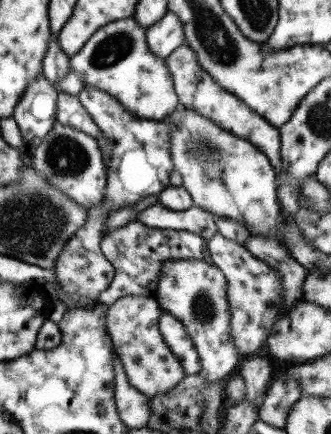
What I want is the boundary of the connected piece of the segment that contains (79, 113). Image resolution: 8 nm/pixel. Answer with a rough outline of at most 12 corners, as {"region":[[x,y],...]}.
{"region":[[58,94],[56,121],[95,138],[109,171],[111,145],[78,96]]}

